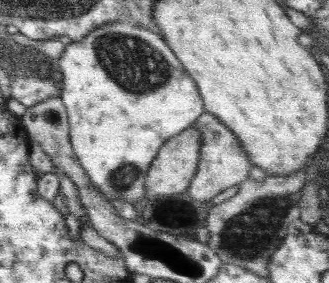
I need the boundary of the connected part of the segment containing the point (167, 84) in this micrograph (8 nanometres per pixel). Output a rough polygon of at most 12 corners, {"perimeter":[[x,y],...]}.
{"perimeter":[[107,22],[55,62],[72,152],[106,200],[148,196],[205,112],[165,40]]}

